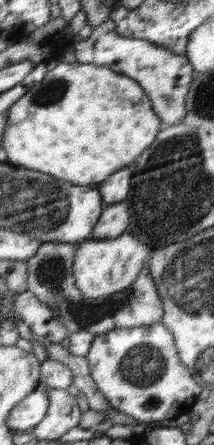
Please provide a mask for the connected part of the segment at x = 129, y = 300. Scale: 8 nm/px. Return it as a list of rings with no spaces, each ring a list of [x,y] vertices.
[[[42,243],[34,256],[25,261],[27,290],[32,292],[40,302],[60,312],[59,316],[68,330],[67,340],[81,330],[96,336],[114,329],[144,326],[162,320],[164,306],[148,272],[142,274],[142,278],[138,278],[138,286],[134,286],[134,290],[122,290],[122,293],[101,297],[98,302],[84,297],[82,291],[77,288],[73,274],[74,254],[77,253],[78,248],[78,244]]]

